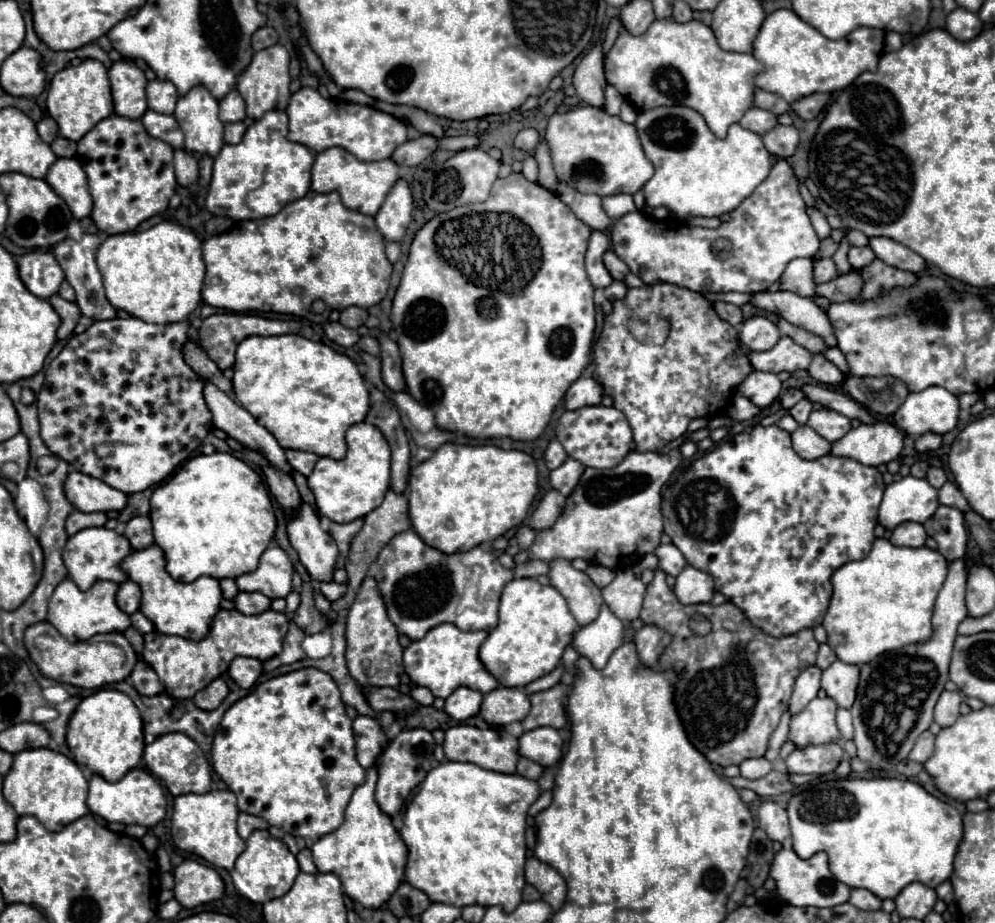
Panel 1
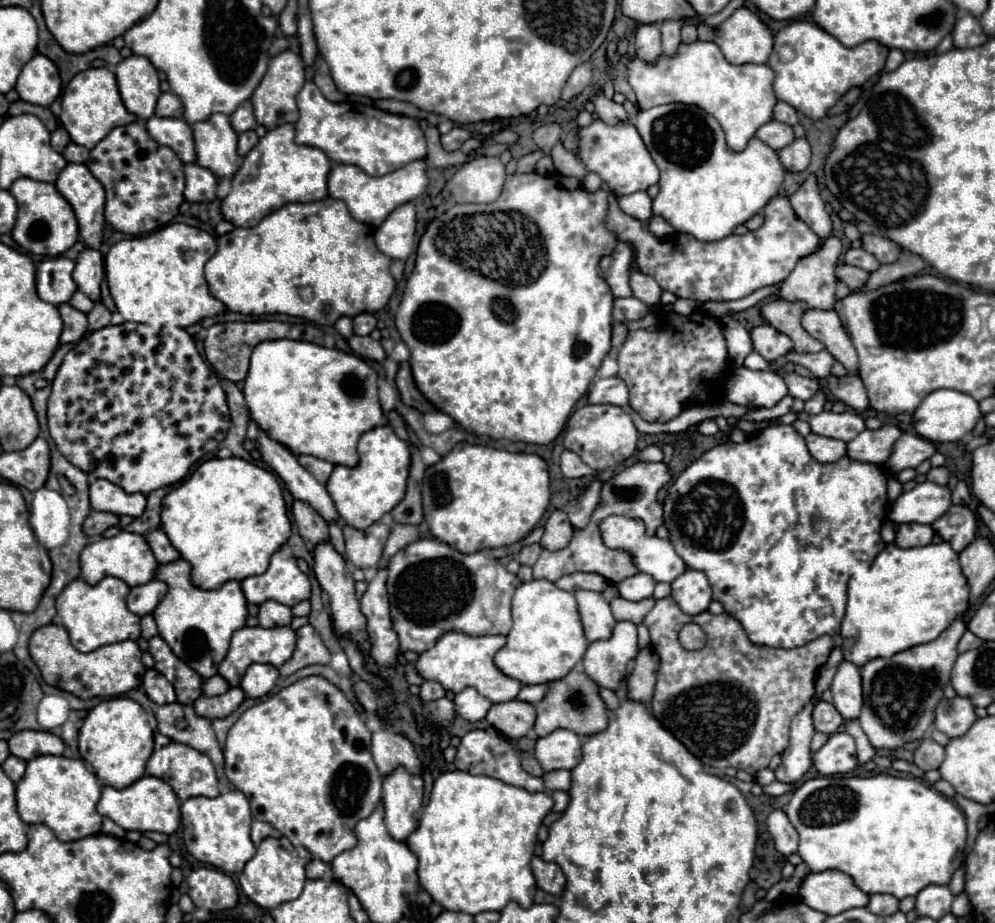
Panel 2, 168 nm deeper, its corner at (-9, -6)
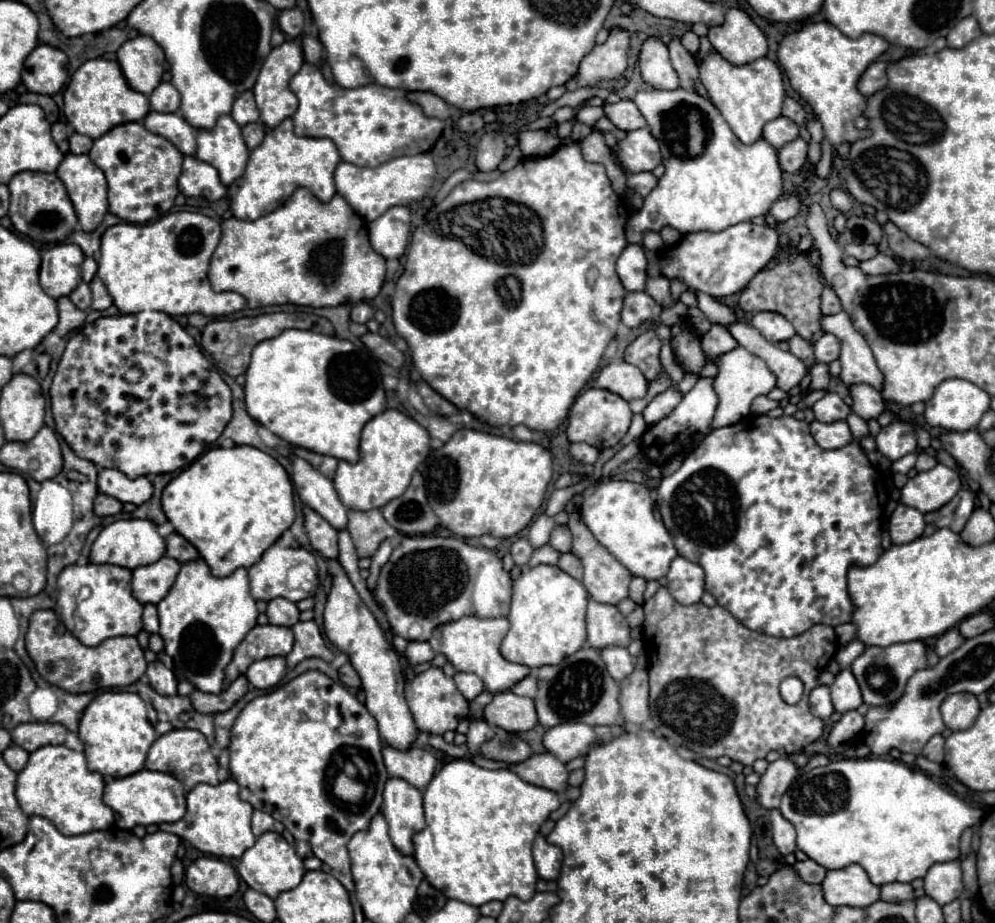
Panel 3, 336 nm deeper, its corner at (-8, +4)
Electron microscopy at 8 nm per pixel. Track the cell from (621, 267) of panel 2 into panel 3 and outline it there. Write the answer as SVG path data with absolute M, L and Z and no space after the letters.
M627 245L617 259L617 275L627 291L645 291L647 257L641 245Z

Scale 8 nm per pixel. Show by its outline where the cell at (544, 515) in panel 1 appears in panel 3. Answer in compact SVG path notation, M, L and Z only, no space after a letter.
M567 525L555 527L555 531L551 533L549 545L553 549L557 549L559 553L569 553L571 551L571 531L569 531L569 527Z

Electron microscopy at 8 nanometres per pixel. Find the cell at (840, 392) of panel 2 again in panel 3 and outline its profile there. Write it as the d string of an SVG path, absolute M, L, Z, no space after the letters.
M853 385L851 397L853 397L853 411L865 421L875 419L885 411L885 401L881 393L869 385Z

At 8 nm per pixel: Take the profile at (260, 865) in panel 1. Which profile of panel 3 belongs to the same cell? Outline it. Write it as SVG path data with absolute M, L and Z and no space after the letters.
M267 831L261 837L257 837L257 843L243 853L237 871L251 889L265 893L271 899L275 899L281 891L289 891L297 887L305 875L303 859L297 857L295 849L275 831Z

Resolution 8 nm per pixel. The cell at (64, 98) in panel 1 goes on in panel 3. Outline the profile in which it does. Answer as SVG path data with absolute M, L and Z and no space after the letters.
M89 59L85 61L71 77L67 89L65 89L65 107L63 113L71 127L81 133L89 135L91 139L99 139L109 129L129 123L129 121L141 121L149 113L149 99L131 89L127 79L123 77L121 65L117 61L107 59Z

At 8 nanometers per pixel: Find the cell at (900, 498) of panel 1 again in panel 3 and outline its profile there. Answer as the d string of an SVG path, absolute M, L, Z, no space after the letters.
M937 463L933 469L917 473L907 481L901 489L901 503L909 503L909 507L917 507L921 513L929 513L949 503L959 489L959 473L943 463Z

